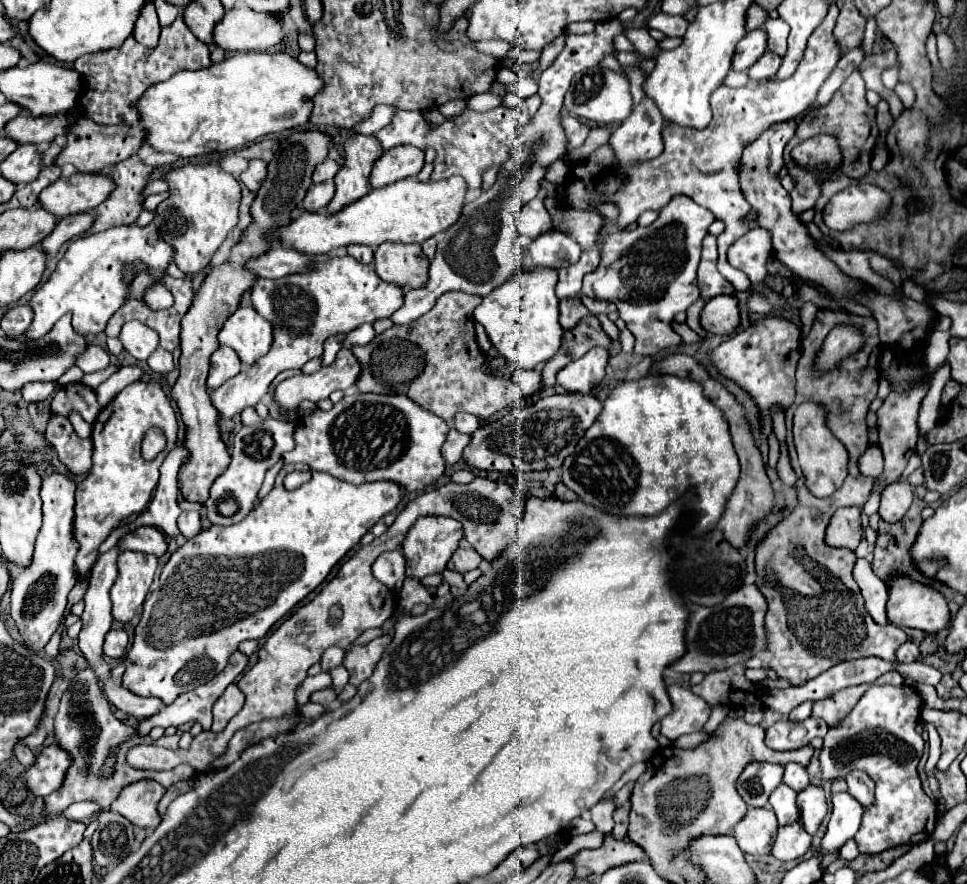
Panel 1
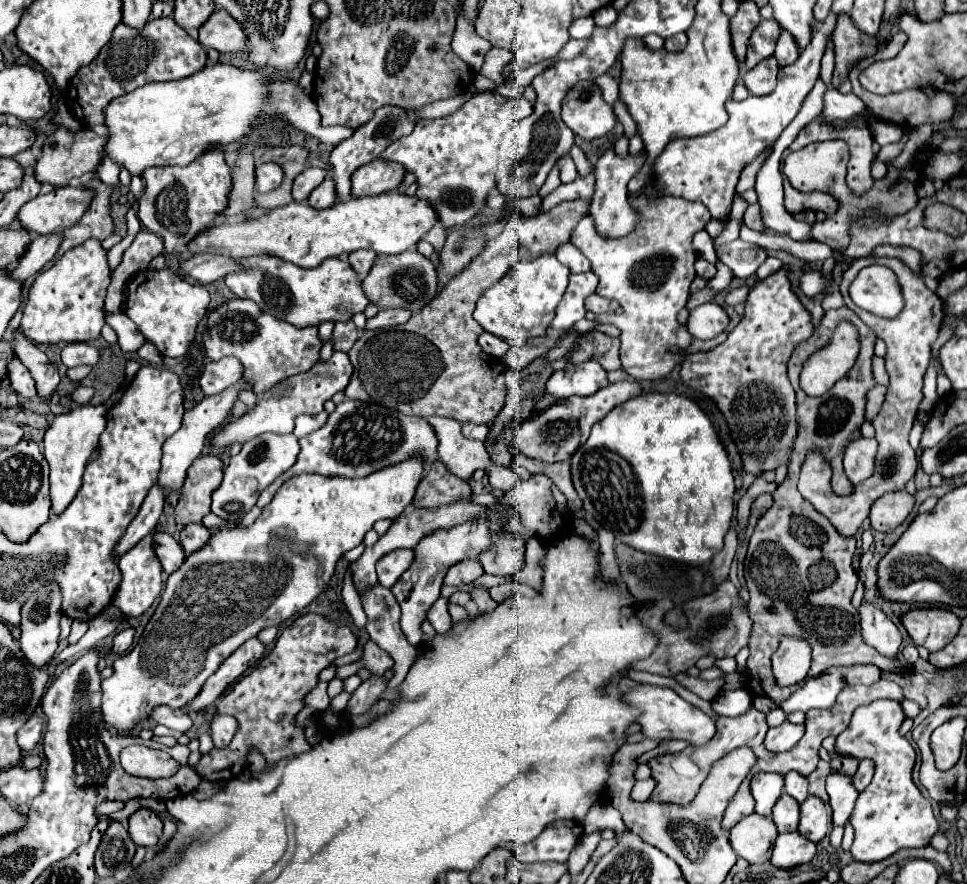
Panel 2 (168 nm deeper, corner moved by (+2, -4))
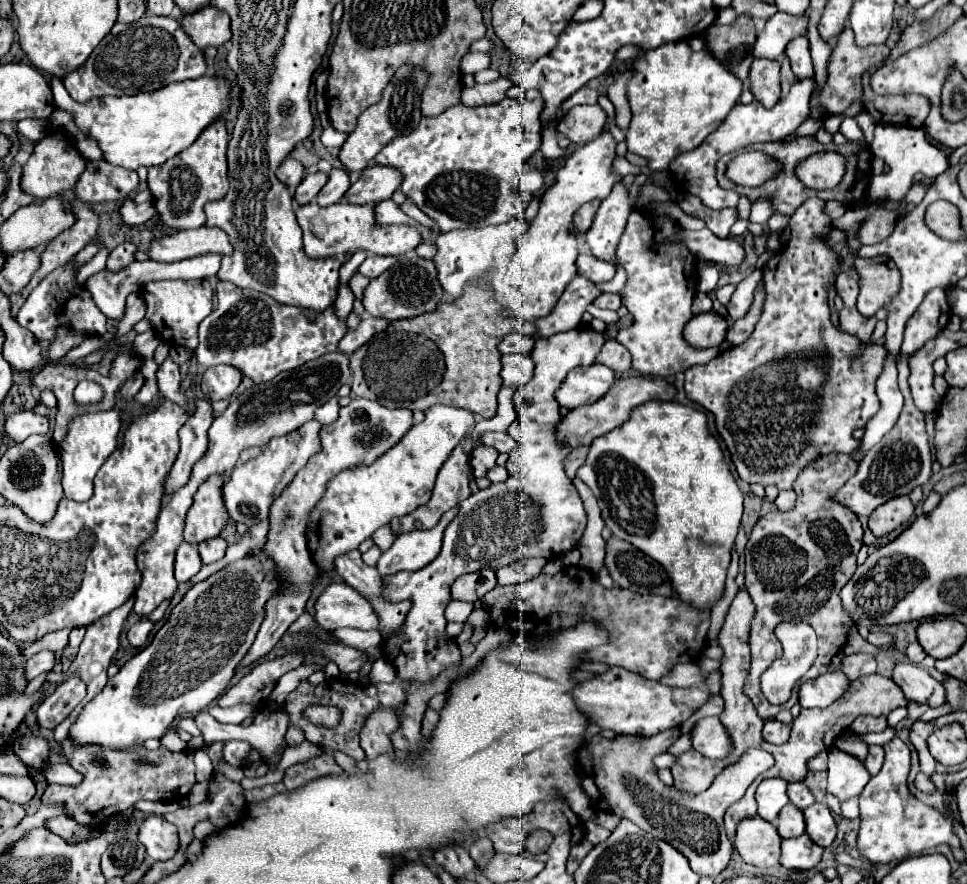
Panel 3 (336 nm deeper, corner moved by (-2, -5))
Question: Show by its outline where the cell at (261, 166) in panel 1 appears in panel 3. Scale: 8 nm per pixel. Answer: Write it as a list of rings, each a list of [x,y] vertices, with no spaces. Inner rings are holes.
[[[294,158],[284,160],[284,164],[280,164],[280,168],[276,170],[276,176],[284,184],[288,184],[288,188],[292,188],[292,190],[302,182],[304,174],[306,174],[306,168],[298,160],[294,160]]]

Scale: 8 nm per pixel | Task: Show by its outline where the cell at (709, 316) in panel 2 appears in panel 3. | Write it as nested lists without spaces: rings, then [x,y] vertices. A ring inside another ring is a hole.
[[[714,312],[698,314],[684,326],[684,340],[694,348],[720,346],[726,338],[726,320]]]

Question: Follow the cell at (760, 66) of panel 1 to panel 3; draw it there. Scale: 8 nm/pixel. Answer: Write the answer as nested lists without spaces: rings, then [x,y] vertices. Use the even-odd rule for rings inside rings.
[[[754,58],[750,68],[750,88],[764,108],[772,108],[780,98],[780,64],[776,60]]]

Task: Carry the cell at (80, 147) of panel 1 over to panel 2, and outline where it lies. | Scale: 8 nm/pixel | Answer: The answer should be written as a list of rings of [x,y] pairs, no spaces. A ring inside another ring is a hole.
[[[66,127],[56,129],[44,143],[42,155],[36,163],[36,179],[40,183],[50,183],[54,187],[64,187],[72,181],[72,177],[82,177],[86,173],[96,173],[104,155],[106,155],[106,143],[108,135],[98,135],[88,127],[82,127],[80,131],[70,131]]]

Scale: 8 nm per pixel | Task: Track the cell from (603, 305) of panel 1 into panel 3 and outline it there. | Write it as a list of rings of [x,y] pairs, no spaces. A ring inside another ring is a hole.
[[[600,294],[594,304],[598,308],[608,308],[608,310],[618,310],[622,306],[622,298],[618,294]]]

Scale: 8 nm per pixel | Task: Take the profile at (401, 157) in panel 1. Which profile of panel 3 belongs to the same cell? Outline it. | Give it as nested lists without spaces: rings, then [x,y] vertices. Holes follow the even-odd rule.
[[[368,166],[362,170],[360,178],[348,188],[346,200],[350,204],[380,204],[388,200],[400,188],[400,172],[384,166]]]

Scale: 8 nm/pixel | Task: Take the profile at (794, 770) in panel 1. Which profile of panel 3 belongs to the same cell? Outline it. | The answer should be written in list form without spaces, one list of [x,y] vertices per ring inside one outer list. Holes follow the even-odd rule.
[[[792,782],[788,784],[788,798],[794,806],[798,806],[800,810],[808,808],[810,804],[814,804],[814,796],[812,792],[804,786],[804,782]]]

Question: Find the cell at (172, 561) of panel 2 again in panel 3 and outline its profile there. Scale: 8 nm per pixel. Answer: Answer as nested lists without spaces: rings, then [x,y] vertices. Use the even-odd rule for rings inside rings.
[[[184,542],[176,550],[176,580],[178,582],[188,582],[192,580],[200,568],[202,568],[202,558],[198,554],[198,548],[192,548],[192,544]]]

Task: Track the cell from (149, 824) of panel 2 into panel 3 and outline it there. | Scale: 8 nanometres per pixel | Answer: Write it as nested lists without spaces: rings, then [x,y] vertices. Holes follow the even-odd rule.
[[[148,816],[140,824],[138,834],[148,856],[154,860],[170,860],[180,848],[178,828],[174,828],[174,824],[162,816]]]

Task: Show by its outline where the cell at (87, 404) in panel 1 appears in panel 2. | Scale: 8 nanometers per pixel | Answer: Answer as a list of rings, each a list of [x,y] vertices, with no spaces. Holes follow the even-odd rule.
[[[80,385],[80,387],[70,395],[70,399],[72,399],[74,403],[78,403],[78,405],[90,403],[92,397],[94,397],[94,389],[92,389],[92,387],[84,387],[84,385]]]

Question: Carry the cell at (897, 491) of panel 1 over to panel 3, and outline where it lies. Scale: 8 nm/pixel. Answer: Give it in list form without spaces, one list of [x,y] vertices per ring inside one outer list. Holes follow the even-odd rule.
[[[898,496],[876,508],[868,518],[868,528],[874,536],[886,536],[900,524],[908,522],[914,514],[914,504],[908,496]]]

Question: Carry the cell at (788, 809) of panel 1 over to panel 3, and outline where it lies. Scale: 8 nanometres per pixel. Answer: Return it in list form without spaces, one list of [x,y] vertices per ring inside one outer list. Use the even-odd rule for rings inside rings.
[[[792,804],[784,806],[780,816],[778,816],[778,834],[782,838],[802,836],[804,834],[804,816],[802,816],[802,810],[798,810]]]

